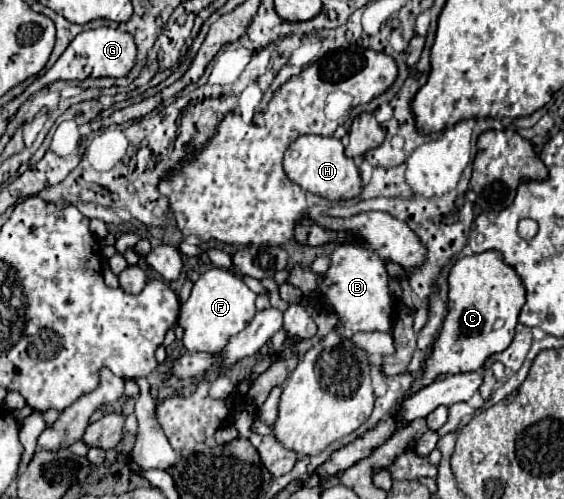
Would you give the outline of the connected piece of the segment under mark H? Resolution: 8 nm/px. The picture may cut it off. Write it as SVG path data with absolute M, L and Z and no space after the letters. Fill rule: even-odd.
M300 136L284 156L284 172L302 190L330 200L352 200L362 192L360 172L352 158L346 158L344 144L338 138Z

